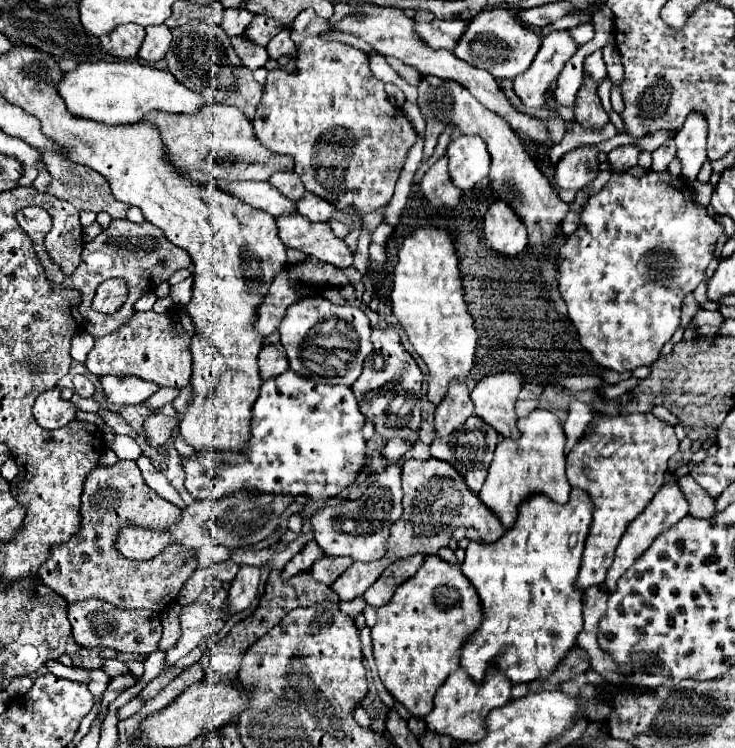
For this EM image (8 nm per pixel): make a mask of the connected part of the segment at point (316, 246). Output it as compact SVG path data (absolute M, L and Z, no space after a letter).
M281 214L275 218L281 242L287 248L293 250L301 250L309 256L315 256L321 262L333 264L335 268L347 268L353 264L353 254L347 248L347 244L343 244L343 240L339 240L333 230L329 228L327 222L317 222L311 224L309 220L305 220L305 216L301 214Z

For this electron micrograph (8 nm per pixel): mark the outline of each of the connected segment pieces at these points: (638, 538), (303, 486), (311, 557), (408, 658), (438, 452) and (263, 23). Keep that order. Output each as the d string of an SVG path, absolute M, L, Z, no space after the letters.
M677 482L661 486L661 492L657 492L657 496L653 498L653 504L649 504L649 508L645 508L645 512L641 516L637 516L637 520L633 520L633 524L629 524L629 532L625 532L625 536L621 538L621 544L617 546L617 552L615 552L615 560L613 560L613 564L607 572L607 578L603 582L603 588L607 592L615 592L617 590L617 580L635 564L635 560L655 542L657 536L661 536L673 524L677 524L683 516L687 516L687 510L689 510L689 504L683 498L681 490L677 488Z
M283 372L281 376L275 376L275 378L269 378L263 382L261 386L261 394L253 406L253 418L251 418L251 438L247 442L247 446L243 448L243 454L249 456L249 460L241 460L241 456L231 456L231 460L227 460L227 464L223 466L217 466L217 470L213 468L215 476L211 476L211 462L207 460L205 464L205 458L203 458L203 450L201 452L193 452L189 458L181 458L181 466L185 470L185 488L187 492L195 498L195 500L221 500L225 496L231 496L235 492L257 492L257 494L287 494L291 498L295 496L307 496L309 500L313 502L325 502L329 498L335 498L339 496L349 484L355 482L355 478L363 472L365 464L367 464L367 444L365 444L365 438L363 438L363 424L365 424L365 416L361 414L359 410L359 404L351 392L351 388L347 386L329 386L329 384L315 384L313 380L307 380L303 376L299 376L297 372Z
M311 540L311 542L283 568L281 578L283 578L283 580L289 580L291 576L295 576L295 574L299 574L299 572L311 570L311 566L313 566L319 558L323 558L323 552L321 552L321 548L317 548L317 542Z
M425 556L425 562L417 570L417 576L411 576L397 588L393 600L377 610L377 624L371 630L373 638L373 656L379 670L379 678L389 690L389 694L401 702L415 718L423 718L433 710L433 696L437 688L459 668L459 650L469 632L477 630L481 622L481 604L477 602L477 592L463 576L459 566L447 564L439 556Z
M491 428L473 432L457 430L445 440L435 440L431 444L431 456L449 462L463 476L467 488L477 494L493 460L493 448L497 442L495 436L497 434L493 434Z
M255 16L253 24L243 32L247 40L251 40L257 46L267 46L269 40L281 30L279 24L273 24L273 20L265 20L265 16Z

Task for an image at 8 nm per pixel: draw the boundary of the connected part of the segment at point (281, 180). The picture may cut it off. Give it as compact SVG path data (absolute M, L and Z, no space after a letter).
M277 172L277 174L273 174L269 178L269 184L273 188L277 188L285 198L289 198L293 202L297 202L305 194L303 182L295 172Z

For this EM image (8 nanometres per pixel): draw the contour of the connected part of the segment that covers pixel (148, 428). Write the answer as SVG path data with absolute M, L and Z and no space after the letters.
M153 412L145 418L143 422L143 432L145 432L145 438L149 442L151 448L157 448L161 454L165 454L167 450L167 442L173 434L173 428L175 428L175 418L169 418L161 412Z

